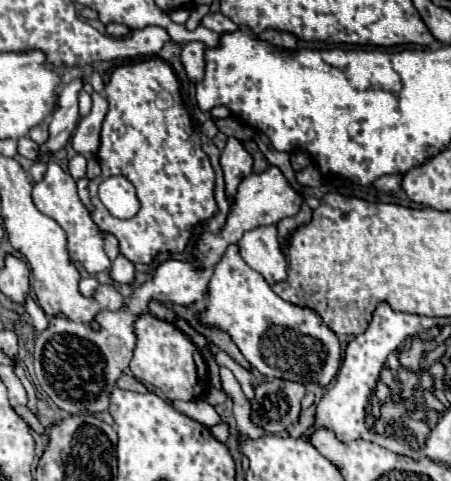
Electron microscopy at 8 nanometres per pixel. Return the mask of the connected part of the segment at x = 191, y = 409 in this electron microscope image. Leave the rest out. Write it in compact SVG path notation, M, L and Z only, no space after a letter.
M174 401L172 405L178 411L182 411L184 415L188 415L194 421L202 423L204 427L214 427L214 425L222 423L222 419L216 413L216 409L210 403L206 403L206 401Z

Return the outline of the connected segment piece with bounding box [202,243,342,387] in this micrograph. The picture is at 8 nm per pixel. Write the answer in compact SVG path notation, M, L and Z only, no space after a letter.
M232 243L218 261L208 291L210 299L208 309L202 313L202 321L228 331L248 363L266 379L328 387L336 377L342 361L338 335L312 307L300 307L280 299L268 281L246 265L236 243Z

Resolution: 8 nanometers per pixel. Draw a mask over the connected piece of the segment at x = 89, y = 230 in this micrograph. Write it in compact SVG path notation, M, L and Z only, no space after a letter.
M48 163L48 171L46 171L44 179L34 183L32 201L40 213L52 217L68 233L68 253L70 253L72 261L82 263L88 273L100 273L112 265L102 249L102 233L96 227L96 223L92 221L90 213L84 209L84 205L76 193L76 181L70 177L70 173L64 173L60 165Z

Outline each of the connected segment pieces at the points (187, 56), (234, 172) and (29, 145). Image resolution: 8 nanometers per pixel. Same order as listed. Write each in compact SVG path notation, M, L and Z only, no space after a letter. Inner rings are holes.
M192 41L186 43L182 47L180 53L180 61L186 69L188 79L192 79L192 83L198 83L206 71L206 45L200 41Z
M228 137L228 143L220 157L220 165L226 177L226 195L232 197L236 193L238 183L252 173L252 155L236 137Z
M20 137L18 139L18 153L30 161L38 159L38 143L34 143L30 137Z

